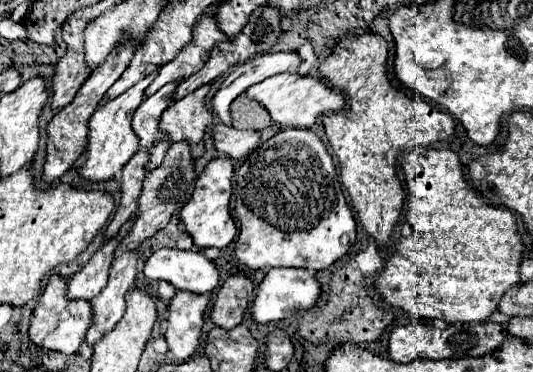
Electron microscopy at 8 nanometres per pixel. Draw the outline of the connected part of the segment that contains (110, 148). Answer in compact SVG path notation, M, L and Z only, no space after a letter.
M159 67L151 75L147 75L139 83L135 83L133 87L129 87L119 97L107 101L103 107L99 107L93 113L93 117L91 117L91 145L87 149L85 163L79 169L85 179L89 179L89 181L107 181L107 179L115 177L125 167L125 163L131 159L131 155L137 153L139 137L135 135L135 131L131 127L131 117L133 117L135 109L143 103L145 89L149 87L151 79L155 79L157 73L159 73Z

